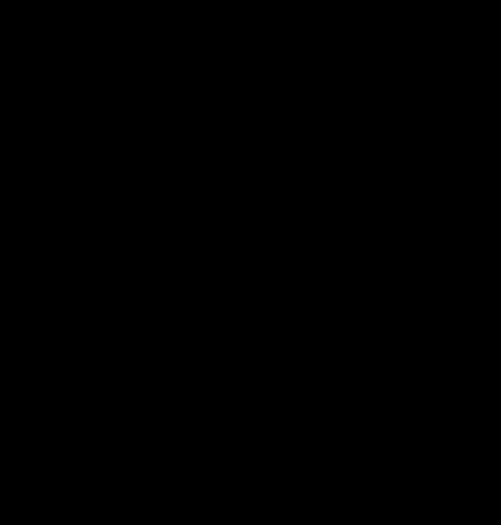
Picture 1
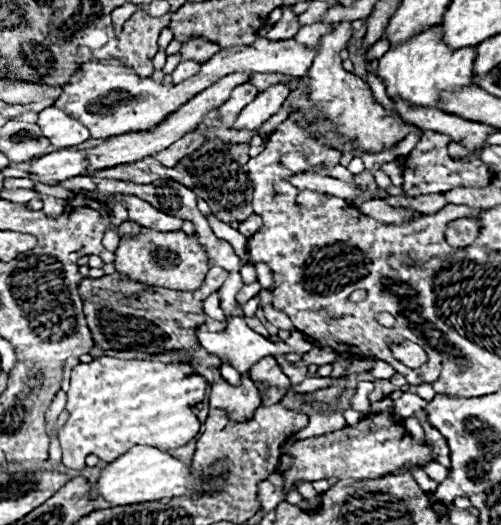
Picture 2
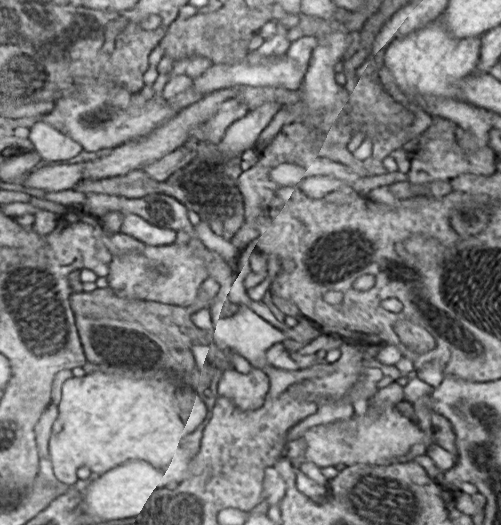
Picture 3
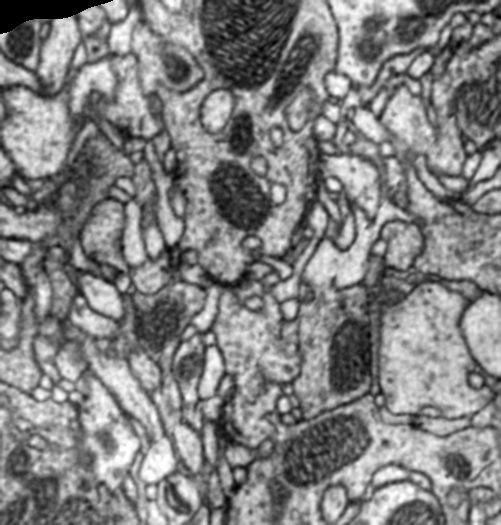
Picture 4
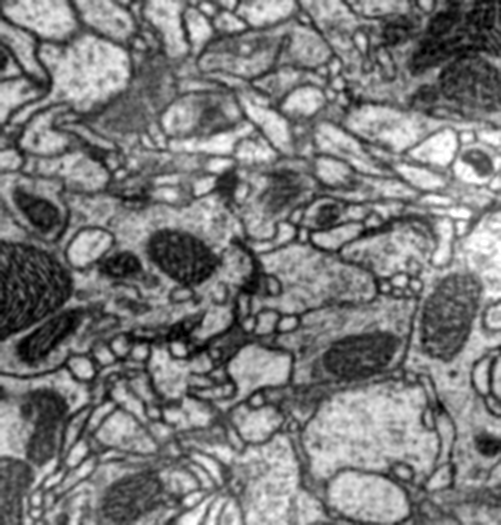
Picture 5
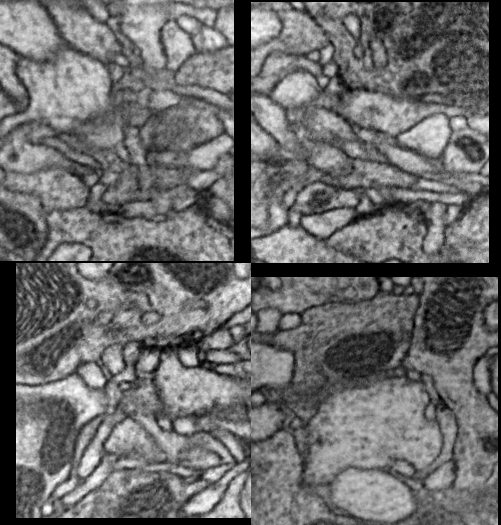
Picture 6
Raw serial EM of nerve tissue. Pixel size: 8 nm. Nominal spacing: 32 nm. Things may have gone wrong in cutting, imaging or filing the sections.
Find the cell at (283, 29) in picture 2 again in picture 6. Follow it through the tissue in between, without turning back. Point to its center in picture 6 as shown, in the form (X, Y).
(210, 40)

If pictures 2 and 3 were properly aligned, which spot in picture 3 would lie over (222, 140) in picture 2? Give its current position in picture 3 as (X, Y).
(214, 154)

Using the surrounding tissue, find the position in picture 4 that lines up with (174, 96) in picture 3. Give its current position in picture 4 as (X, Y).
(73, 368)

